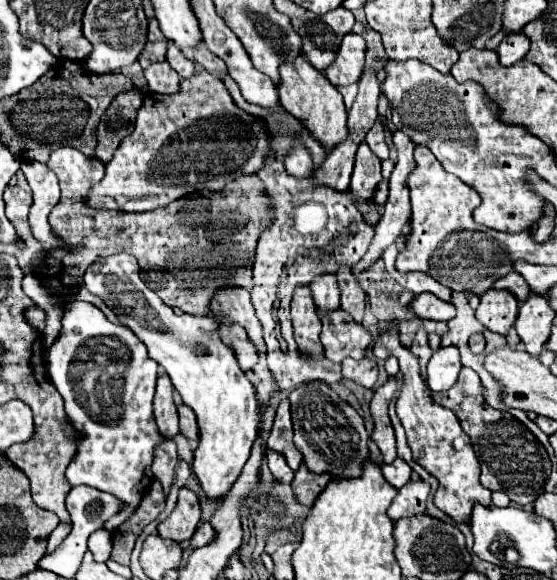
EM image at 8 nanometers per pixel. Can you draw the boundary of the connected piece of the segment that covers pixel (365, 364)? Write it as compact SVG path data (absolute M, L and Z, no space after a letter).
M348 358L342 362L342 376L346 380L354 380L366 388L374 388L376 378L378 378L376 360L372 360L372 358L362 358L362 360Z

